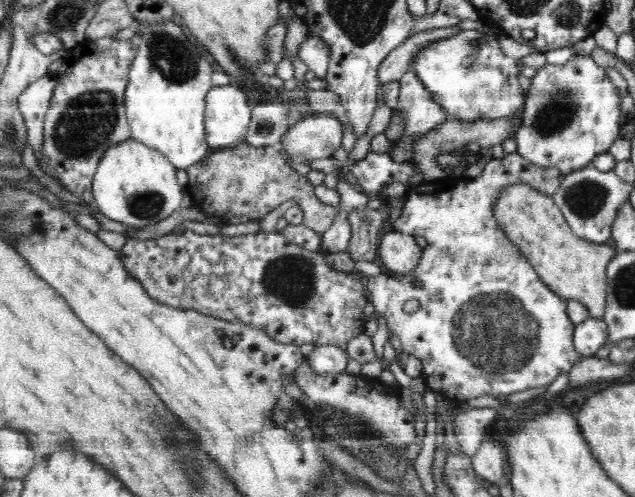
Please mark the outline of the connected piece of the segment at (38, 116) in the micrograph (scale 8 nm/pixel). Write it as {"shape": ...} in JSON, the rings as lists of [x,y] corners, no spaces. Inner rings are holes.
{"shape":[[[51,73],[28,84],[19,96],[19,111],[25,120],[28,144],[35,152],[37,159],[43,159],[44,121],[53,98],[54,86],[57,81]]]}

